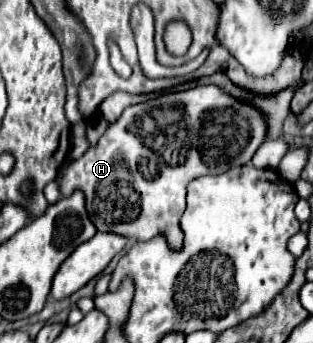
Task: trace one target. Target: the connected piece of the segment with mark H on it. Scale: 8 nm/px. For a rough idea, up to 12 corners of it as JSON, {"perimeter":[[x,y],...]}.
{"perimeter":[[215,84],[129,106],[59,168],[99,232],[181,244],[187,184],[267,116]]}

